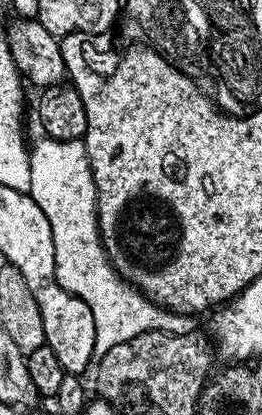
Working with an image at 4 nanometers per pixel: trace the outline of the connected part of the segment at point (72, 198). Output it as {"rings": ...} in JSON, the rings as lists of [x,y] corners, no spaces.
{"rings":[[[41,138],[37,145],[32,145],[29,165],[31,186],[28,193],[39,210],[47,214],[47,222],[51,222],[51,234],[55,242],[55,274],[59,286],[87,302],[95,318],[94,357],[108,357],[119,346],[119,342],[127,342],[135,338],[135,334],[166,332],[176,338],[198,331],[199,325],[193,321],[196,319],[192,315],[166,312],[113,269],[105,247],[101,245],[95,178],[81,140]]]}

